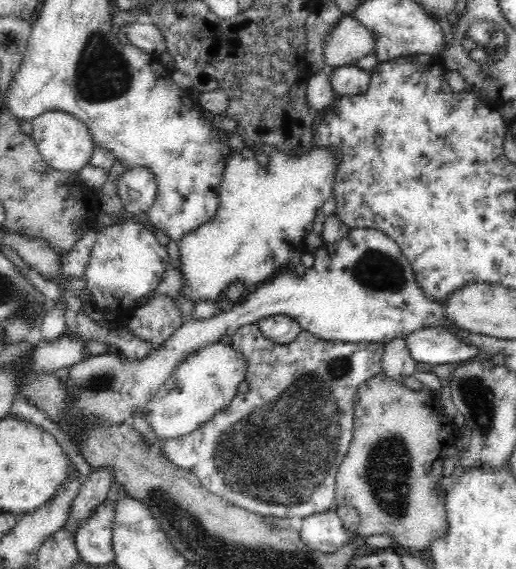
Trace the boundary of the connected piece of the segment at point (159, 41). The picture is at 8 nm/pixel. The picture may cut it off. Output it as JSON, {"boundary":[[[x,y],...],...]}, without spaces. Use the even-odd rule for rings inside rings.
{"boundary":[[[146,19],[138,22],[121,25],[129,39],[129,44],[136,46],[139,50],[158,55],[166,52],[168,44],[164,43],[160,29]]]}

